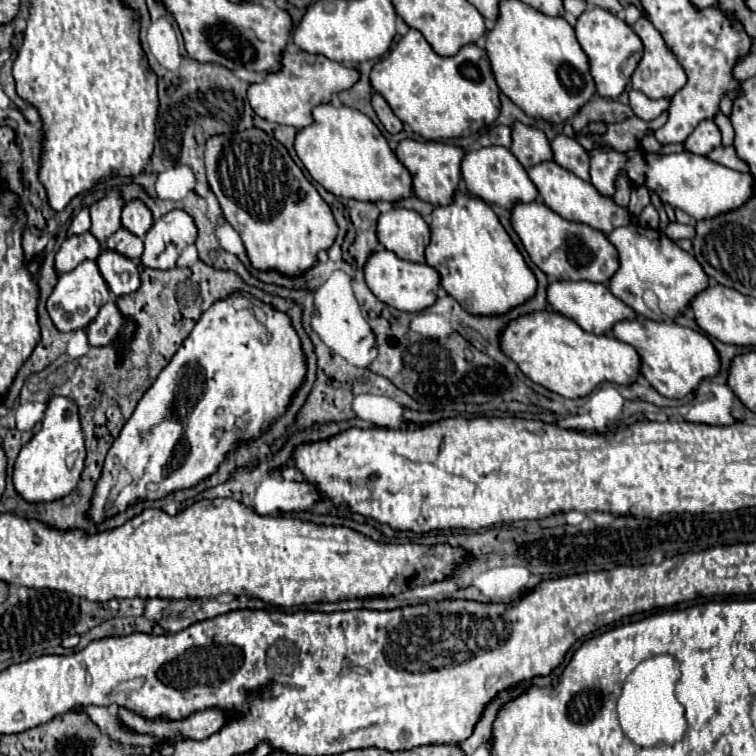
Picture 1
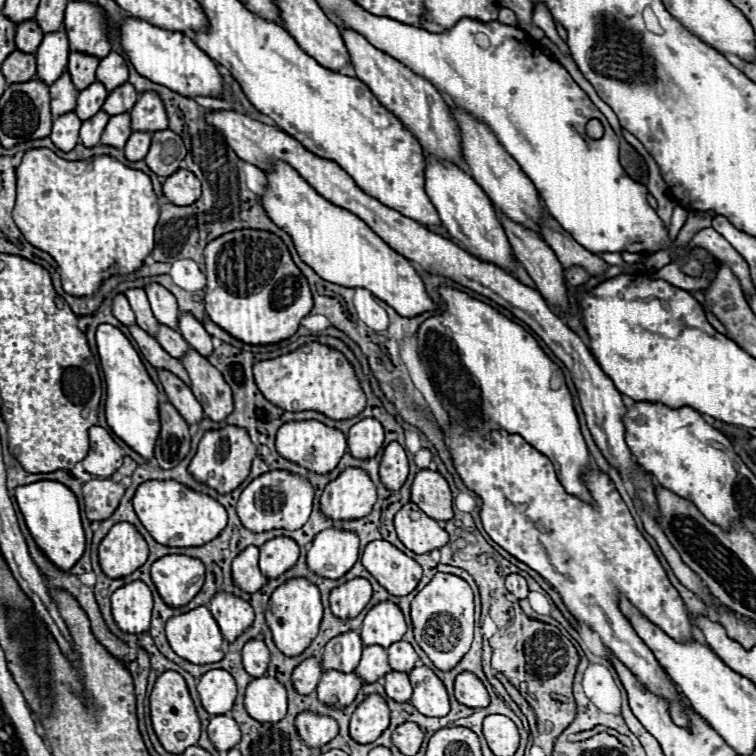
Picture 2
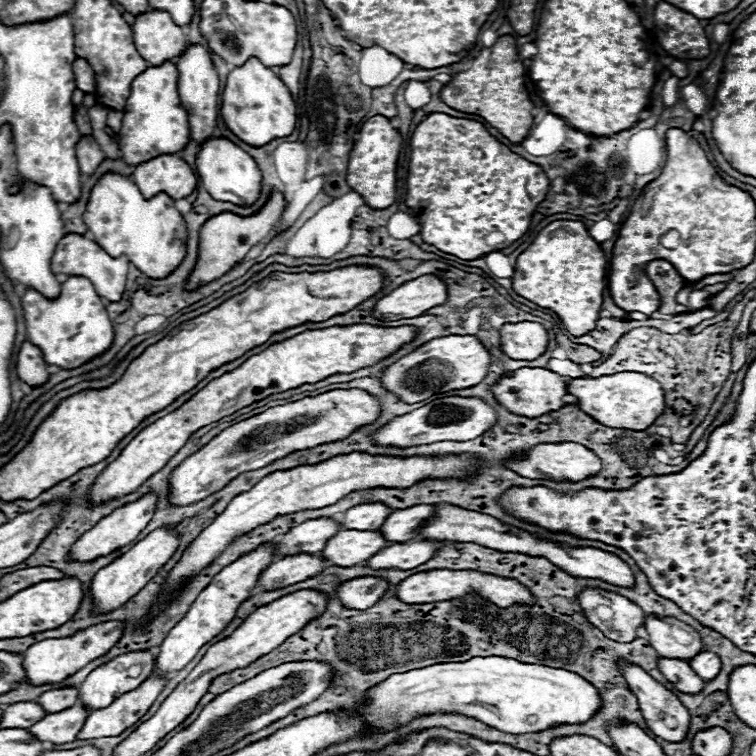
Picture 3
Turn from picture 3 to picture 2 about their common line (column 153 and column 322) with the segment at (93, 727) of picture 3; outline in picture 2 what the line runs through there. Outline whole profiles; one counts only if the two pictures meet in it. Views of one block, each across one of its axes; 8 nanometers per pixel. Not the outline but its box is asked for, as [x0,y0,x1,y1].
[316,670,362,708]

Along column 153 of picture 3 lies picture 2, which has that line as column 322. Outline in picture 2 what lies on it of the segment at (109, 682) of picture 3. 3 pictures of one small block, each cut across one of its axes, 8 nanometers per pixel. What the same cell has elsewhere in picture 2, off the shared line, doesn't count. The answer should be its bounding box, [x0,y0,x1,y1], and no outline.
[322,632,362,672]

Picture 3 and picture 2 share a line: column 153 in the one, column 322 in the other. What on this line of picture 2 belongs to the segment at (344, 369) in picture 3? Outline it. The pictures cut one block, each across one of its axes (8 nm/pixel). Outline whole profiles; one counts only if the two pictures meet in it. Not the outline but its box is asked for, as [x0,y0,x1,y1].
[276,420,346,474]

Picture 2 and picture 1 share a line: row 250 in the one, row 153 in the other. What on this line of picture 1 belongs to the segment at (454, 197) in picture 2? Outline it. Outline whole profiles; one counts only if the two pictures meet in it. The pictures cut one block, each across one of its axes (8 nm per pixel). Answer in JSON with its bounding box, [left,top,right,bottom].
[462,146,538,210]

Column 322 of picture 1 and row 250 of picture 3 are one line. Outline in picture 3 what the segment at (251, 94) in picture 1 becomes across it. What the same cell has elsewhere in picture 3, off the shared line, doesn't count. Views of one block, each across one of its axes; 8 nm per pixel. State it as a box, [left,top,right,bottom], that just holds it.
[52,234,130,302]

